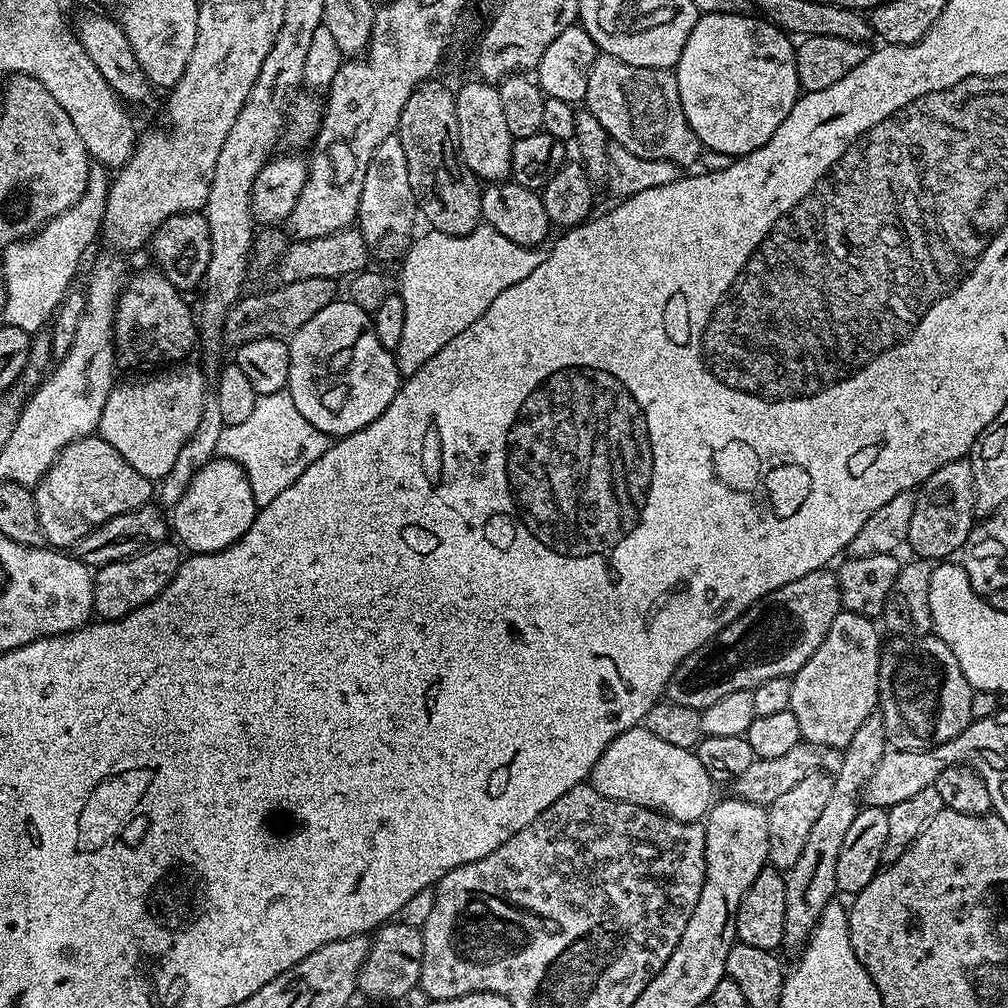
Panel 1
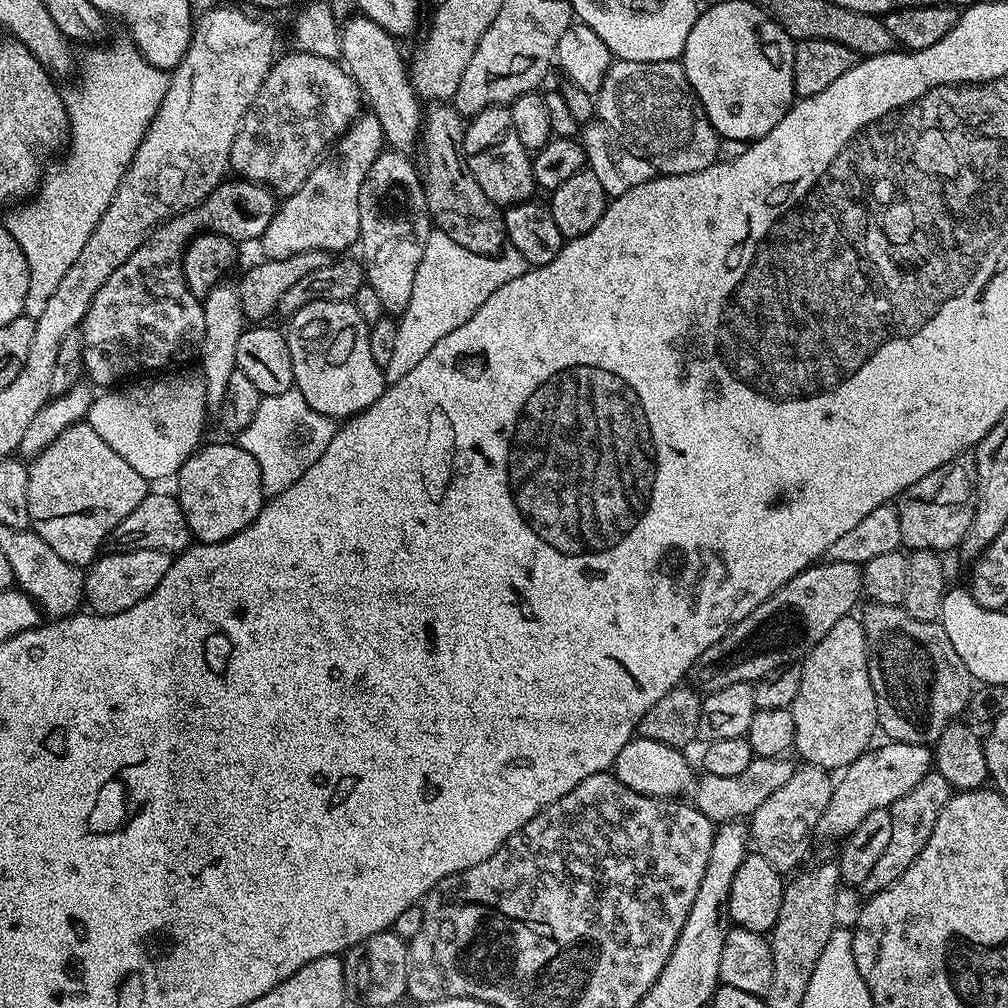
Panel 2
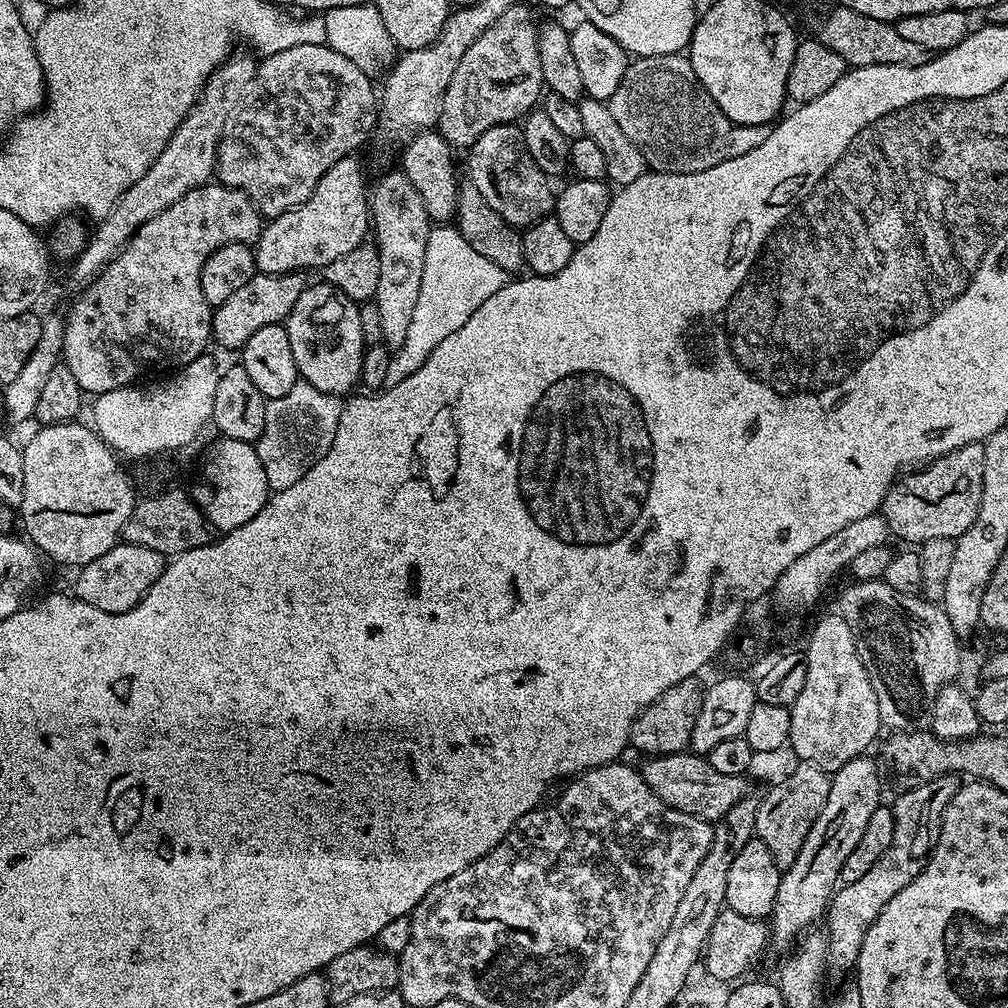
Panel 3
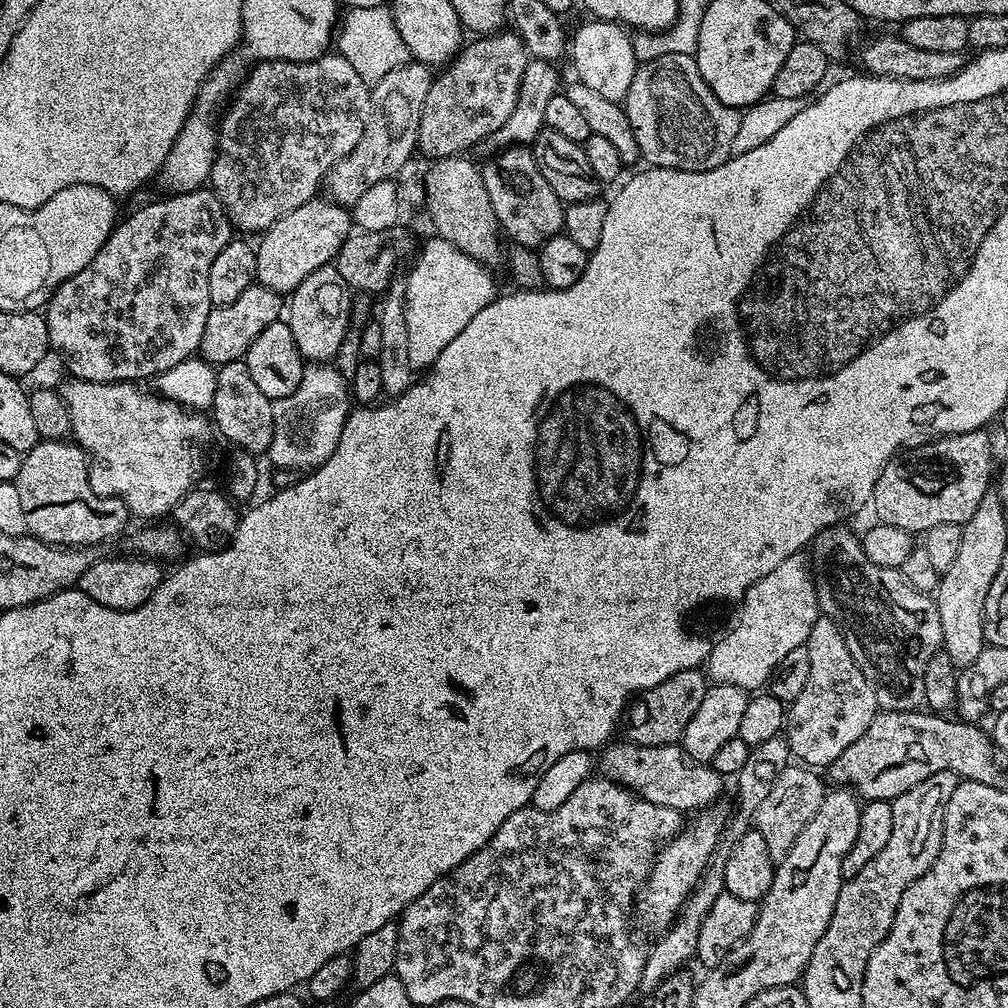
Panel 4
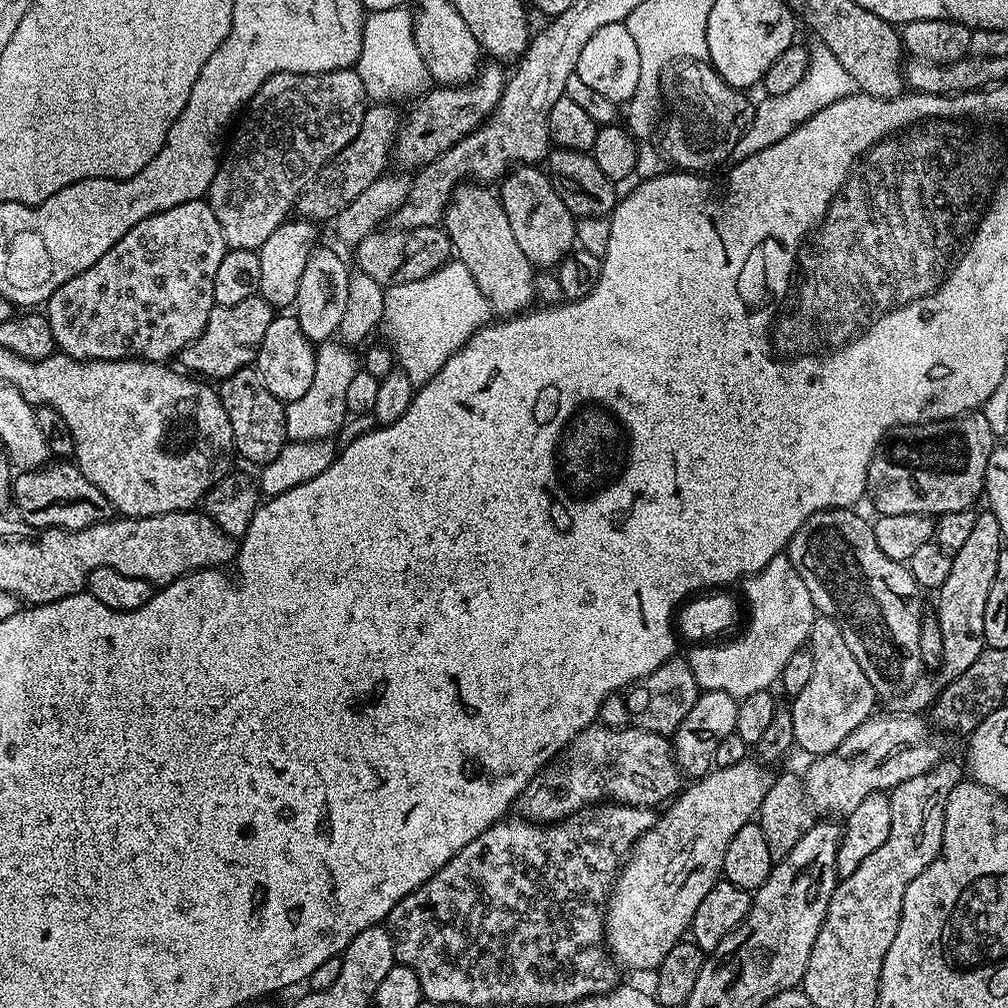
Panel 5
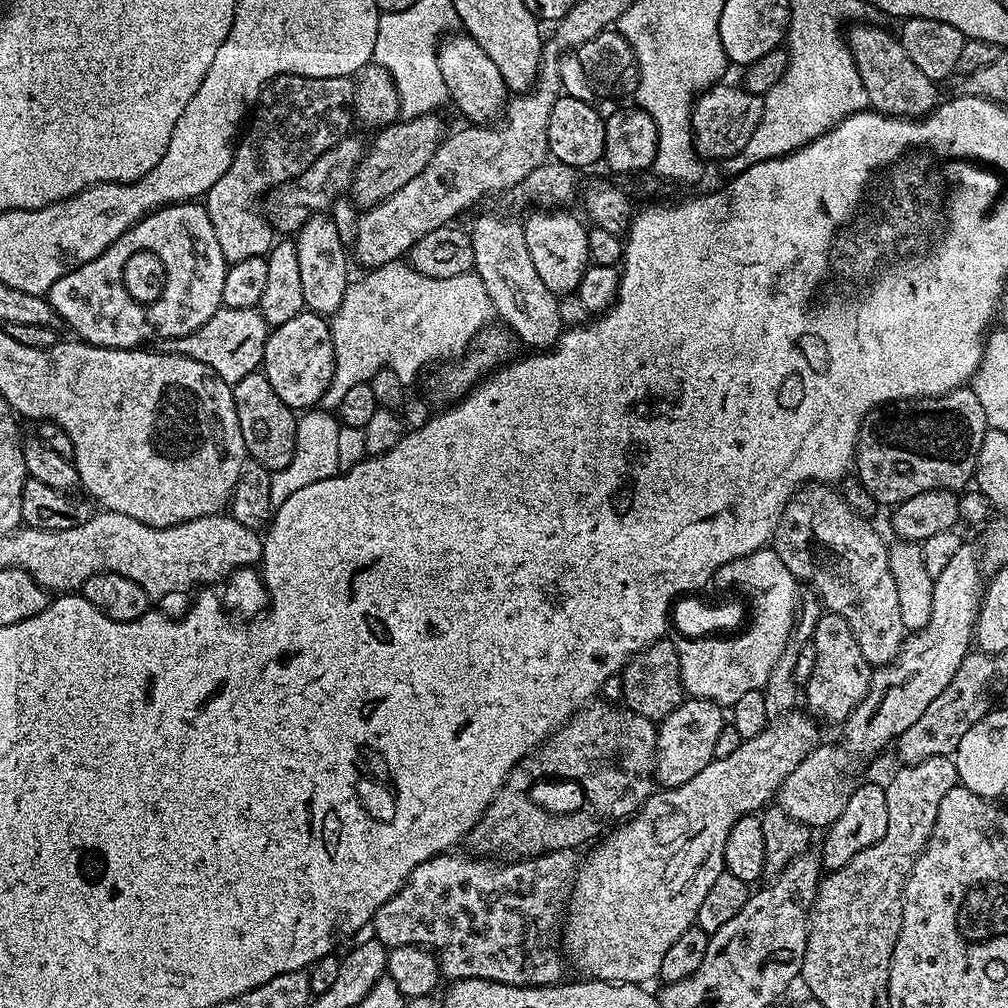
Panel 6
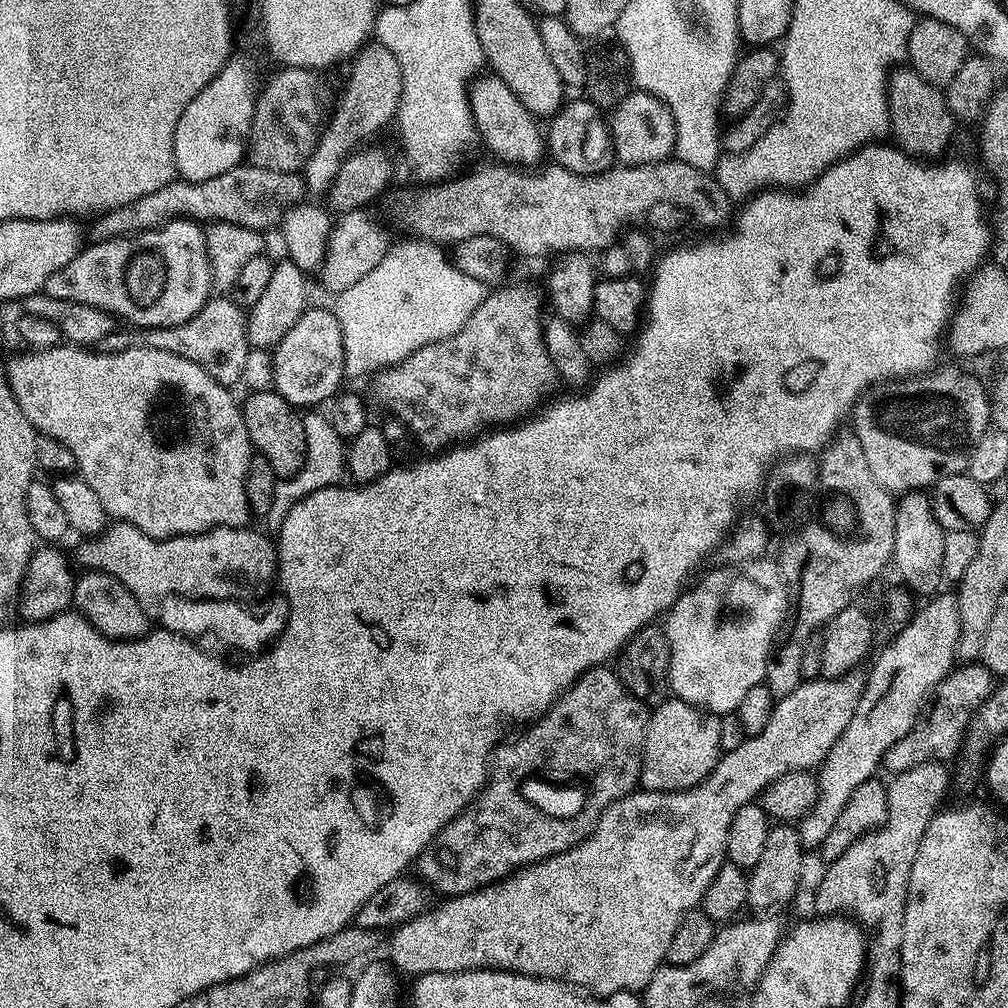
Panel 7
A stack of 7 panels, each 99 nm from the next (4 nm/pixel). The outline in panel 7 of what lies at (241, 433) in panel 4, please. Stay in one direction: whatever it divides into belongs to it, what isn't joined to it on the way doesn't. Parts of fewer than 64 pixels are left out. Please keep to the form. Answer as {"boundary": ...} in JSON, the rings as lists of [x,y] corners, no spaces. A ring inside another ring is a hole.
{"boundary":[[[252,392],[242,400],[242,411],[246,422],[246,434],[250,438],[253,449],[266,462],[270,462],[270,470],[280,480],[289,480],[304,465],[306,456],[306,430],[304,429],[304,416],[292,405],[276,393]]]}

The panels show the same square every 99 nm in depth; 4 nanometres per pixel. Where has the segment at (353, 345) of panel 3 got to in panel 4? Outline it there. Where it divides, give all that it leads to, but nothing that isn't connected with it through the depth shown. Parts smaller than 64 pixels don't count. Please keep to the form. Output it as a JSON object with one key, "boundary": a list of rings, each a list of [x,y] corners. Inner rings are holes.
{"boundary":[[[332,264],[306,274],[296,289],[291,292],[286,304],[286,323],[294,334],[294,342],[301,356],[308,362],[332,362],[344,344],[344,335],[348,332],[348,315],[352,312],[350,289],[342,274]]]}

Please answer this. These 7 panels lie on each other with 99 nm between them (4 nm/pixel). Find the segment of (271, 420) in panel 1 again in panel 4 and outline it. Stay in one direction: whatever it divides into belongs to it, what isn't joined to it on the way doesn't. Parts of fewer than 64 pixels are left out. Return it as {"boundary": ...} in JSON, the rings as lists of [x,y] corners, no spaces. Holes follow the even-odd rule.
{"boundary":[[[312,362],[307,365],[302,374],[302,382],[298,386],[298,390],[294,390],[294,394],[290,394],[287,398],[278,398],[272,401],[272,409],[274,410],[274,438],[270,442],[266,453],[266,459],[272,464],[277,464],[275,467],[280,470],[293,470],[292,468],[304,468],[300,470],[311,470],[317,468],[318,465],[324,464],[330,458],[330,454],[334,454],[334,446],[338,446],[338,438],[342,438],[342,430],[344,423],[350,411],[350,388],[346,383],[346,376],[339,372],[338,369],[332,368],[331,363],[328,362]]]}

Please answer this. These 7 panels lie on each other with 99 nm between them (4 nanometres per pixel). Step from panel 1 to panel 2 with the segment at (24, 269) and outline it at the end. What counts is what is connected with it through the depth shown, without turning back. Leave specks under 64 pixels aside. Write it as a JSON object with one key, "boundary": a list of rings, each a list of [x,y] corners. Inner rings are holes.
{"boundary":[[[131,39],[116,40],[109,48],[92,46],[87,49],[84,61],[79,61],[80,88],[64,96],[64,104],[68,108],[68,127],[70,129],[70,143],[67,145],[68,157],[64,160],[61,172],[45,175],[40,181],[38,191],[27,202],[13,207],[8,216],[6,227],[12,237],[18,242],[22,254],[26,254],[30,286],[26,294],[24,312],[31,317],[42,314],[46,306],[46,298],[54,294],[58,282],[74,266],[78,254],[82,254],[82,246],[94,234],[94,226],[106,214],[106,206],[114,198],[146,130],[152,125],[152,119],[158,114],[160,103],[168,93],[169,73],[155,68],[132,43]]]}

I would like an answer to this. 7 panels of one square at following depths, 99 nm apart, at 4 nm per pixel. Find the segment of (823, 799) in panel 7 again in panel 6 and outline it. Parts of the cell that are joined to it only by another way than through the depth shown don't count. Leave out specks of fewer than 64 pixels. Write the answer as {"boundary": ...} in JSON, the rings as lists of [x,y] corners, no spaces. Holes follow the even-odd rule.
{"boundary":[[[968,542],[961,543],[954,558],[934,578],[934,610],[930,622],[921,632],[909,635],[900,655],[890,664],[877,667],[872,673],[866,698],[848,715],[842,725],[844,744],[856,756],[872,756],[899,740],[926,706],[950,686],[950,678],[958,674],[958,666],[968,657],[974,644],[976,615],[986,587],[980,563],[981,549]]]}

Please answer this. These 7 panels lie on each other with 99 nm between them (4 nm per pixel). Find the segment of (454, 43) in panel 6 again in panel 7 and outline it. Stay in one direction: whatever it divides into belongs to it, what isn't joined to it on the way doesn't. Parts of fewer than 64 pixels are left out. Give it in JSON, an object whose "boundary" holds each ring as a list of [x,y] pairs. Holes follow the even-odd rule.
{"boundary":[[[480,74],[471,81],[468,101],[476,123],[479,143],[484,143],[493,152],[495,159],[505,166],[536,166],[546,156],[546,140],[539,128],[537,117],[514,98],[514,90],[495,74]]]}

